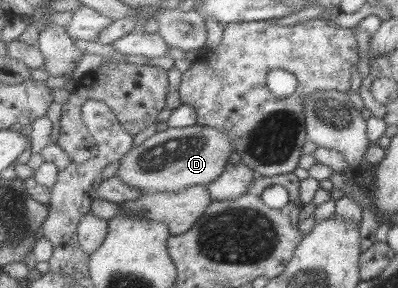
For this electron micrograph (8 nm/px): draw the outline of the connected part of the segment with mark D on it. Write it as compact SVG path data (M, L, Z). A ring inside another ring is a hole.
M197 124L187 127L168 126L165 131L156 131L125 153L119 159L115 176L131 187L147 192L171 193L190 185L205 186L220 175L233 150L232 139L225 130Z

